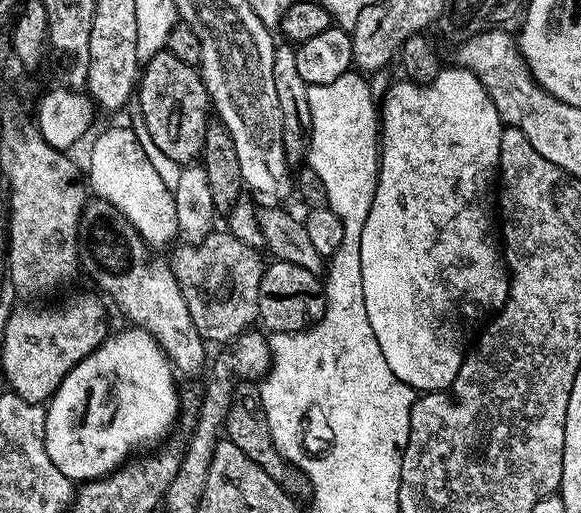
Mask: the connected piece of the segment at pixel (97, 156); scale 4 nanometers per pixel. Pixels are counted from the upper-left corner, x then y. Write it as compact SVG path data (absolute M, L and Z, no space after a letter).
M128 125L113 126L103 131L93 142L89 154L90 191L109 202L119 215L125 217L148 247L163 246L178 237L176 207L173 193L164 185L149 162L143 146Z

